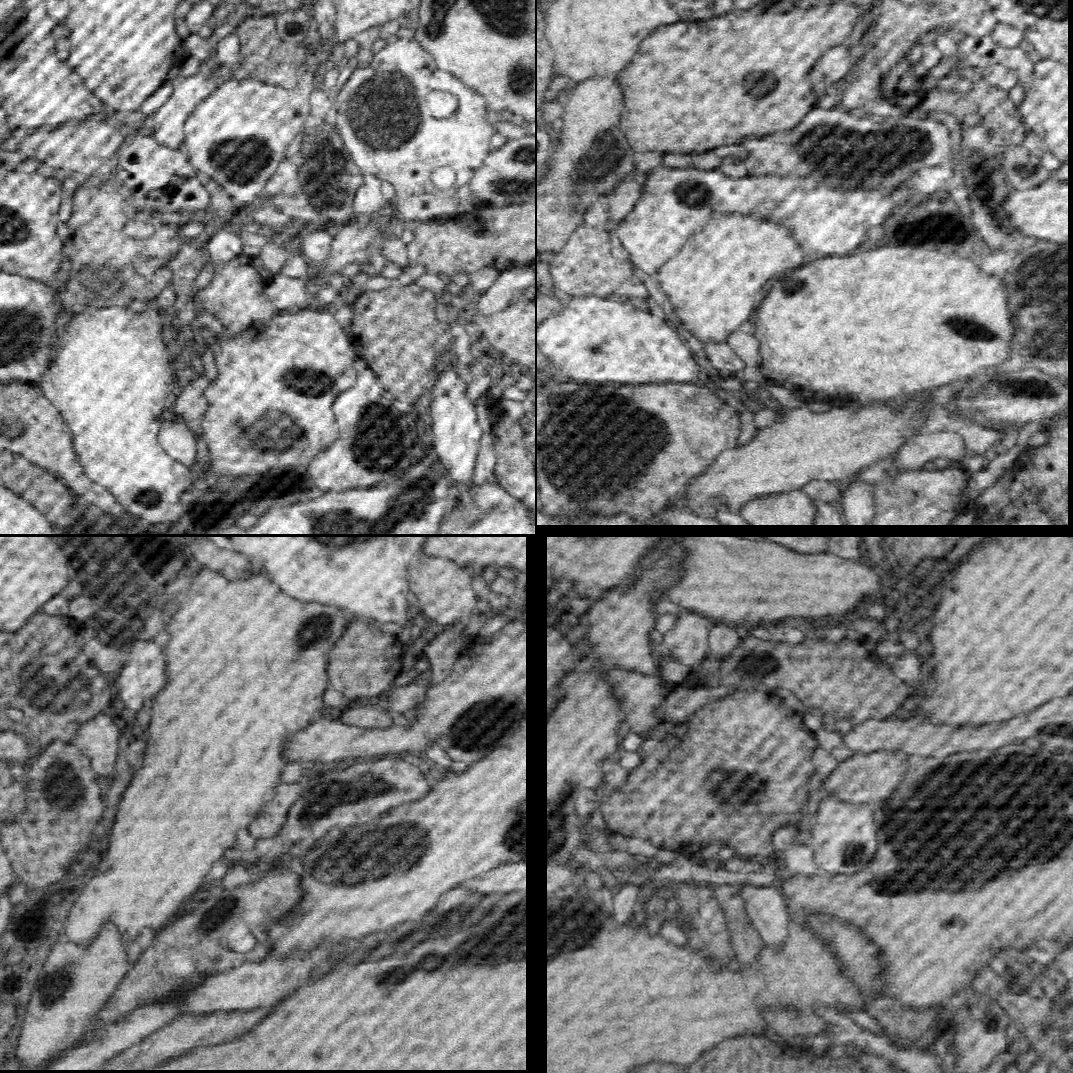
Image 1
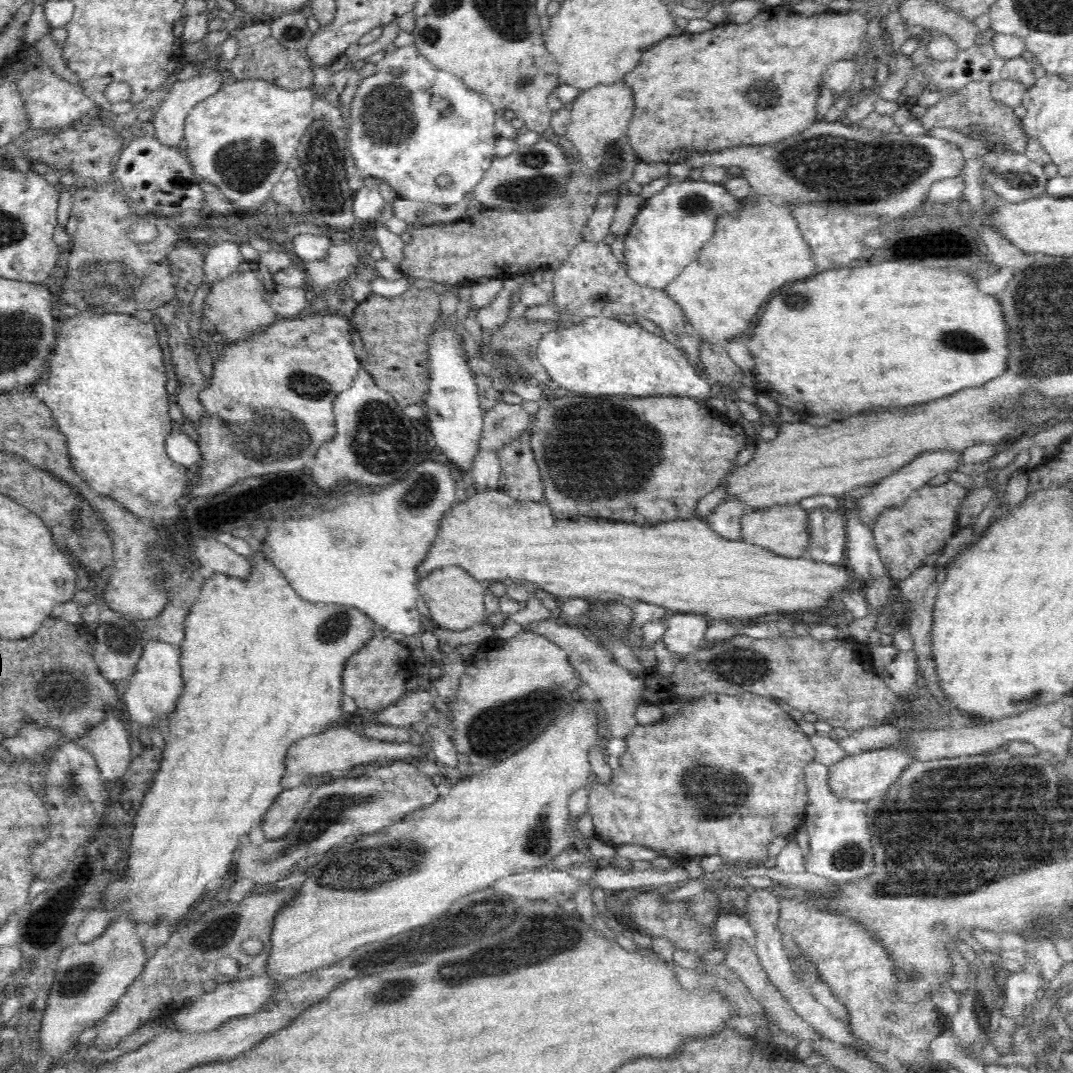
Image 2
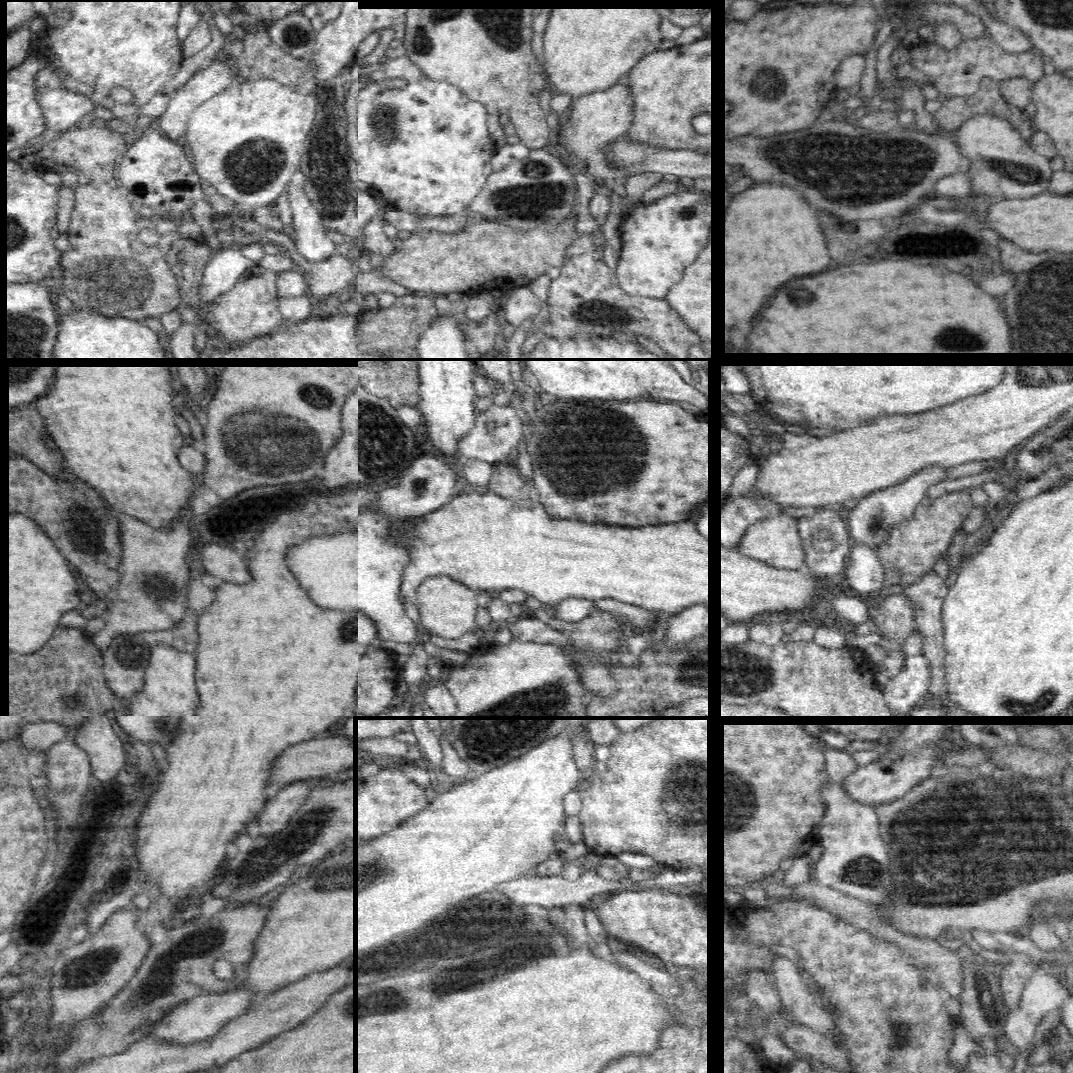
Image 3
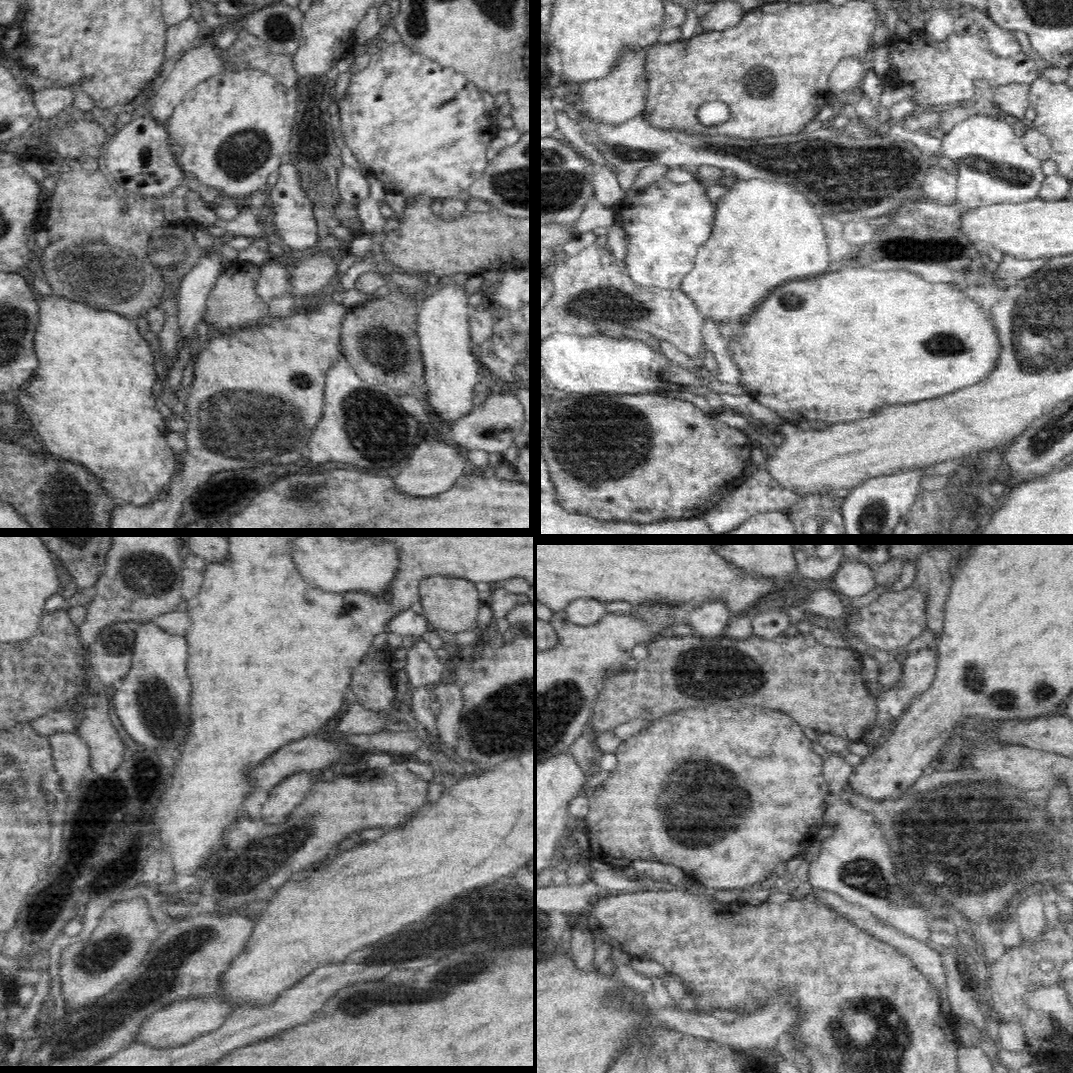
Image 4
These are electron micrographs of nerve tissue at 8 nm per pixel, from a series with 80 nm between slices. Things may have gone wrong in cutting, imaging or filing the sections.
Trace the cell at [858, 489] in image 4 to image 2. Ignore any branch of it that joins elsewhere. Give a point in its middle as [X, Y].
[892, 491]

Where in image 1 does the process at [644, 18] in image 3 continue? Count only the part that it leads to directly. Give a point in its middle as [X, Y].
[596, 29]

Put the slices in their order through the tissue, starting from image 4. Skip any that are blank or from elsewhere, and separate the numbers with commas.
4, 3, 2, 1

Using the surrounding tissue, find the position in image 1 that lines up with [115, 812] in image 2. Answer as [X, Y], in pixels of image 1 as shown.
[104, 808]

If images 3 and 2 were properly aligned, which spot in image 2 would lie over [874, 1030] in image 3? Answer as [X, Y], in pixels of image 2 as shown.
[865, 1021]

